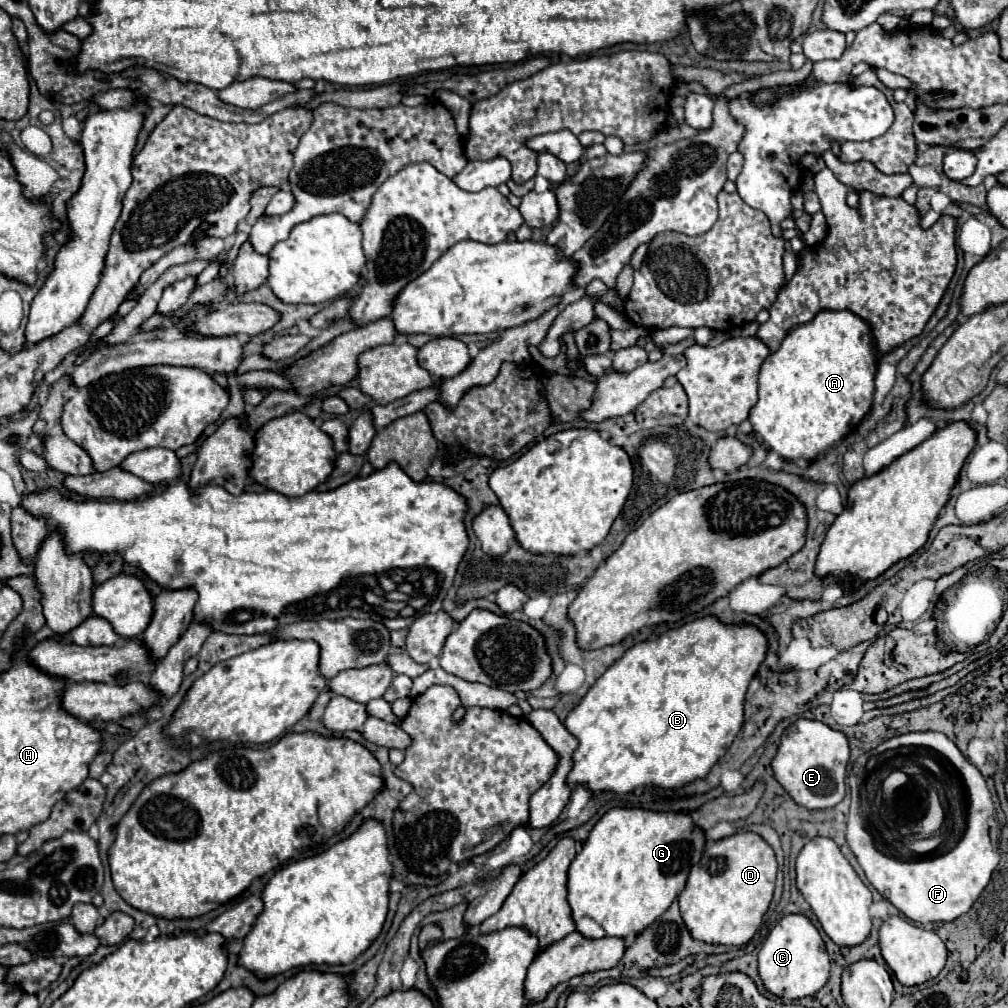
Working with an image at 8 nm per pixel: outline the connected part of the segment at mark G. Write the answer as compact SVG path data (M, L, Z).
M612 808L592 828L582 852L576 854L568 872L568 902L576 930L586 938L638 934L648 928L686 886L686 878L706 846L706 832L694 826L688 812L654 812L646 808Z

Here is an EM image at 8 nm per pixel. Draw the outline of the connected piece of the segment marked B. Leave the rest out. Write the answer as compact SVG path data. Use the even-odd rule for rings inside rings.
M704 616L700 620L692 620L680 628L672 628L666 630L664 634L660 634L654 640L644 640L634 644L630 650L624 652L624 656L620 660L616 660L598 680L596 684L586 692L586 696L580 700L580 704L568 714L564 726L568 728L570 734L574 734L578 738L578 748L572 756L574 766L568 774L568 784L576 786L576 784L584 784L588 786L592 792L602 792L602 790L612 790L612 792L632 792L640 786L660 786L660 788L680 788L696 778L704 778L708 774L708 770L726 754L726 750L730 748L730 744L734 742L738 730L744 724L744 696L746 690L750 686L750 680L754 678L754 674L758 672L760 664L766 658L766 650L768 650L768 638L766 634L754 626L754 624L726 624L716 616Z

